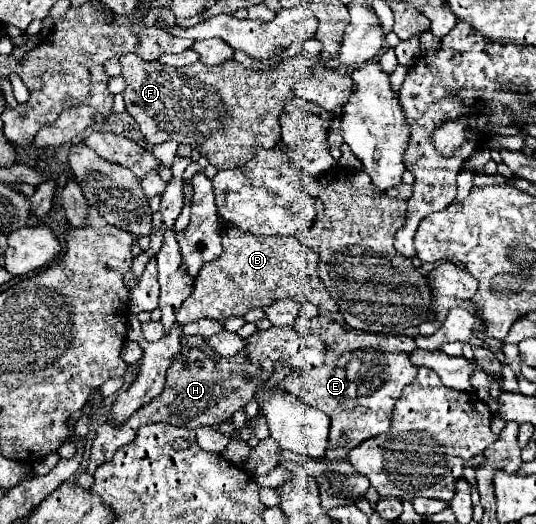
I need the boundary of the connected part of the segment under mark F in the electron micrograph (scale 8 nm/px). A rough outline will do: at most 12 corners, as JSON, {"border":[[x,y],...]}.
{"border":[[120,57],[148,145],[194,145],[218,171],[278,145],[318,57],[254,73]]}

